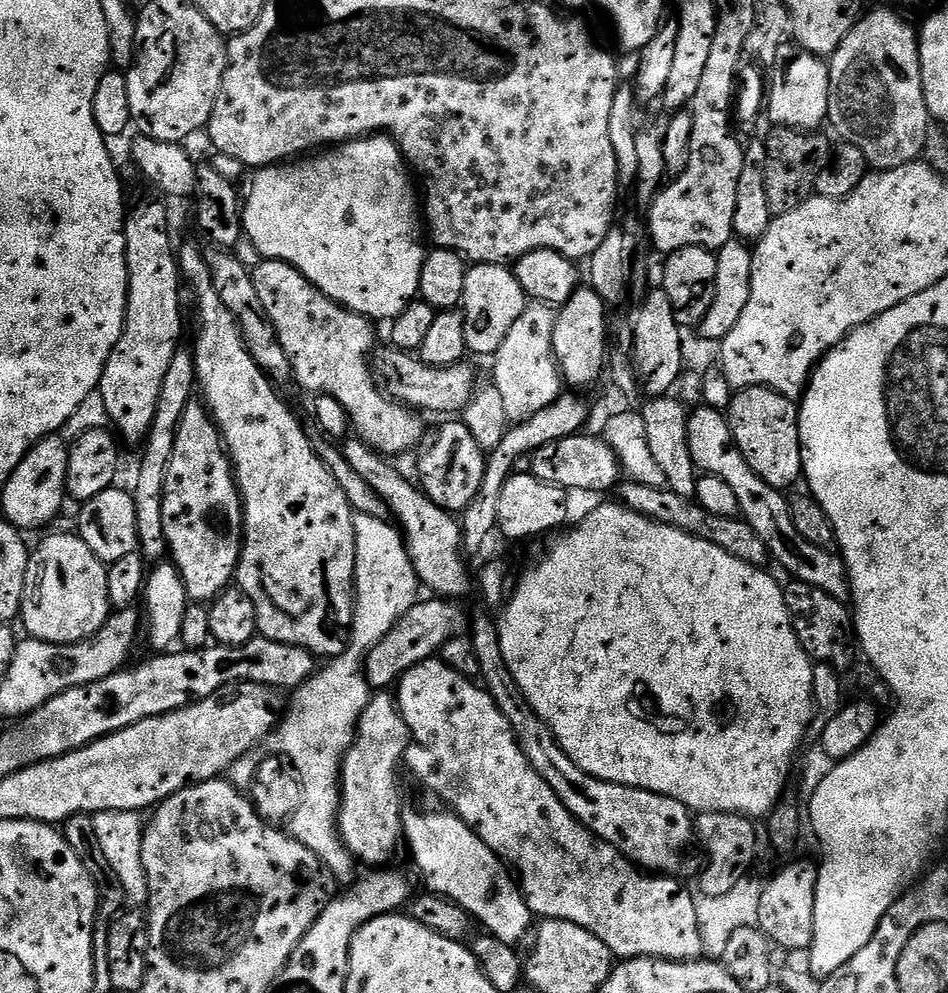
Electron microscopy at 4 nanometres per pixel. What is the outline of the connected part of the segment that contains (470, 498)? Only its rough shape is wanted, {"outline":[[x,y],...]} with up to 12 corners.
{"outline":[[448,418],[421,456],[418,484],[460,514],[488,457],[463,419]]}

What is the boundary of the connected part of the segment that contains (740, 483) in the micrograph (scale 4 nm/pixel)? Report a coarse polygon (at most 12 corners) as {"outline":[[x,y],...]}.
{"outline":[[693,407],[697,469],[740,516],[792,580],[849,599],[848,568],[794,530],[788,496],[750,470],[723,411]]}

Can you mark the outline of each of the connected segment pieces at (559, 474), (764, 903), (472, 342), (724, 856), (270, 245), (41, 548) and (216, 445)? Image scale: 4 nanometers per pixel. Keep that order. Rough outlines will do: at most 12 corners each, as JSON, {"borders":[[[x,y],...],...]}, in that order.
{"borders":[[[599,435],[558,438],[532,453],[532,475],[576,492],[622,480]],[[818,868],[765,883],[758,927],[777,949],[812,947]],[[472,264],[468,352],[495,357],[529,303],[511,267]],[[733,812],[693,821],[710,853],[703,897],[724,896],[750,873],[756,828]],[[373,134],[259,169],[244,236],[373,322],[417,299],[413,177]],[[72,532],[28,562],[19,619],[77,644],[108,621],[107,567]],[[186,406],[162,526],[189,601],[235,581],[244,501],[207,407]]]}

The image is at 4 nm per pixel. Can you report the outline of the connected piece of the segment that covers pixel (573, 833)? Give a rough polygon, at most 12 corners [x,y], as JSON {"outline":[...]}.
{"outline":[[395,685],[406,768],[613,957],[705,955],[694,896],[558,802],[487,688]]}

